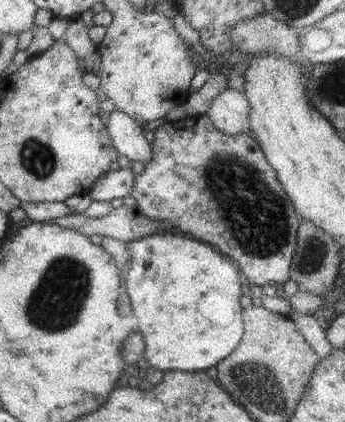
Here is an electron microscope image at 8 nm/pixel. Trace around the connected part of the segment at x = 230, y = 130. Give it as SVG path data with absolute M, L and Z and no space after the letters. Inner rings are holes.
M227 87L218 94L205 112L214 128L225 135L238 135L250 130L250 106L244 93Z

